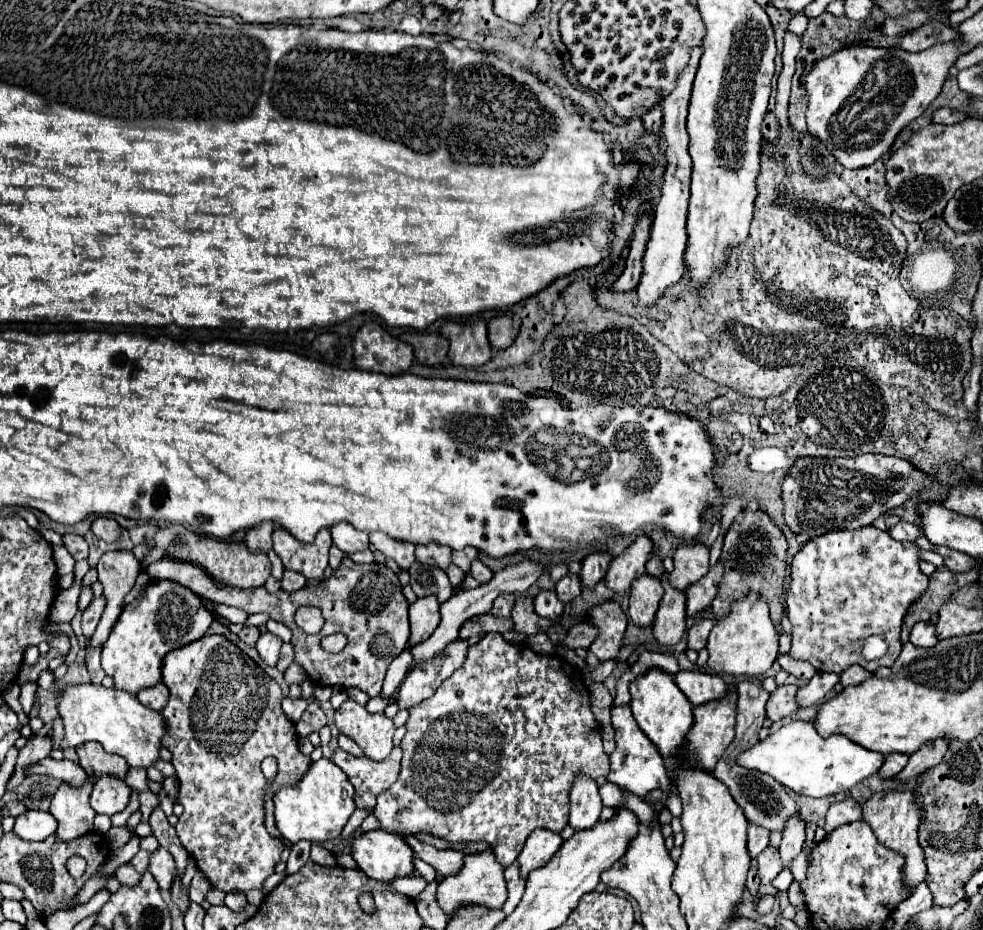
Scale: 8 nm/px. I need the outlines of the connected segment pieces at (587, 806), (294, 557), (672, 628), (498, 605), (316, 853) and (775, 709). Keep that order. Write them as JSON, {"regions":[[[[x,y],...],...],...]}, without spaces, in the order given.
{"regions":[[[[577,774],[569,790],[569,800],[571,800],[569,824],[575,830],[591,828],[599,820],[603,804],[601,804],[601,796],[597,790],[597,782],[593,778],[585,774]]],[[[277,528],[273,532],[273,550],[281,558],[283,566],[287,570],[301,572],[307,580],[323,578],[331,544],[333,542],[331,542],[331,534],[327,528],[323,528],[315,536],[315,542],[311,542],[311,544],[291,538],[291,534],[285,528]]],[[[667,572],[661,576],[661,584],[665,588],[665,594],[661,598],[655,622],[653,622],[653,634],[657,642],[663,646],[677,644],[687,628],[687,614],[685,614],[685,592],[675,590],[669,580]]],[[[499,594],[497,600],[495,600],[495,604],[493,604],[493,608],[491,608],[491,614],[499,616],[499,610],[501,610],[501,616],[503,616],[503,618],[511,616],[511,606],[513,606],[513,602],[515,602],[515,596],[513,596],[513,594]]],[[[323,844],[311,846],[311,860],[315,860],[321,866],[335,866],[335,856]]],[[[783,684],[779,686],[775,692],[769,694],[769,700],[767,700],[767,718],[769,720],[781,720],[789,714],[793,714],[797,710],[795,706],[795,690],[797,686],[789,686],[789,684]]]]}

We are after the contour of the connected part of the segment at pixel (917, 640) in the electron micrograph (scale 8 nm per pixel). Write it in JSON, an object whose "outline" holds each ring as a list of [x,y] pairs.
{"outline":[[[917,622],[911,630],[911,642],[915,646],[923,646],[923,648],[929,648],[929,646],[935,646],[937,644],[937,638],[935,638],[935,626],[931,622]]]}

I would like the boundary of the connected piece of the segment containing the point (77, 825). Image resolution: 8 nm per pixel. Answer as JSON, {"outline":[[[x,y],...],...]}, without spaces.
{"outline":[[[87,778],[81,786],[71,786],[67,782],[59,786],[51,802],[51,814],[59,822],[59,828],[55,832],[57,838],[71,840],[93,830],[95,810],[89,806],[91,790],[91,778]]]}

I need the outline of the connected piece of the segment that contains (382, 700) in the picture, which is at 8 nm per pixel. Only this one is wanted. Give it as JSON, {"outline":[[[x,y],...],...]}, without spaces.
{"outline":[[[375,696],[375,698],[371,698],[371,700],[367,702],[365,708],[367,708],[367,712],[383,712],[389,702],[391,702],[389,696]]]}

